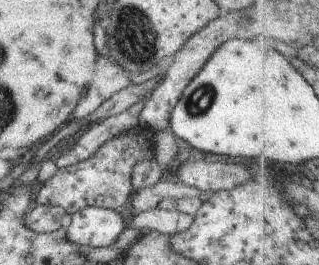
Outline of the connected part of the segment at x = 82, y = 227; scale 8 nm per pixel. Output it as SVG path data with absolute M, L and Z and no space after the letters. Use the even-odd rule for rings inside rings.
M84 207L67 216L63 231L66 240L81 248L110 246L126 228L120 215L102 207Z

